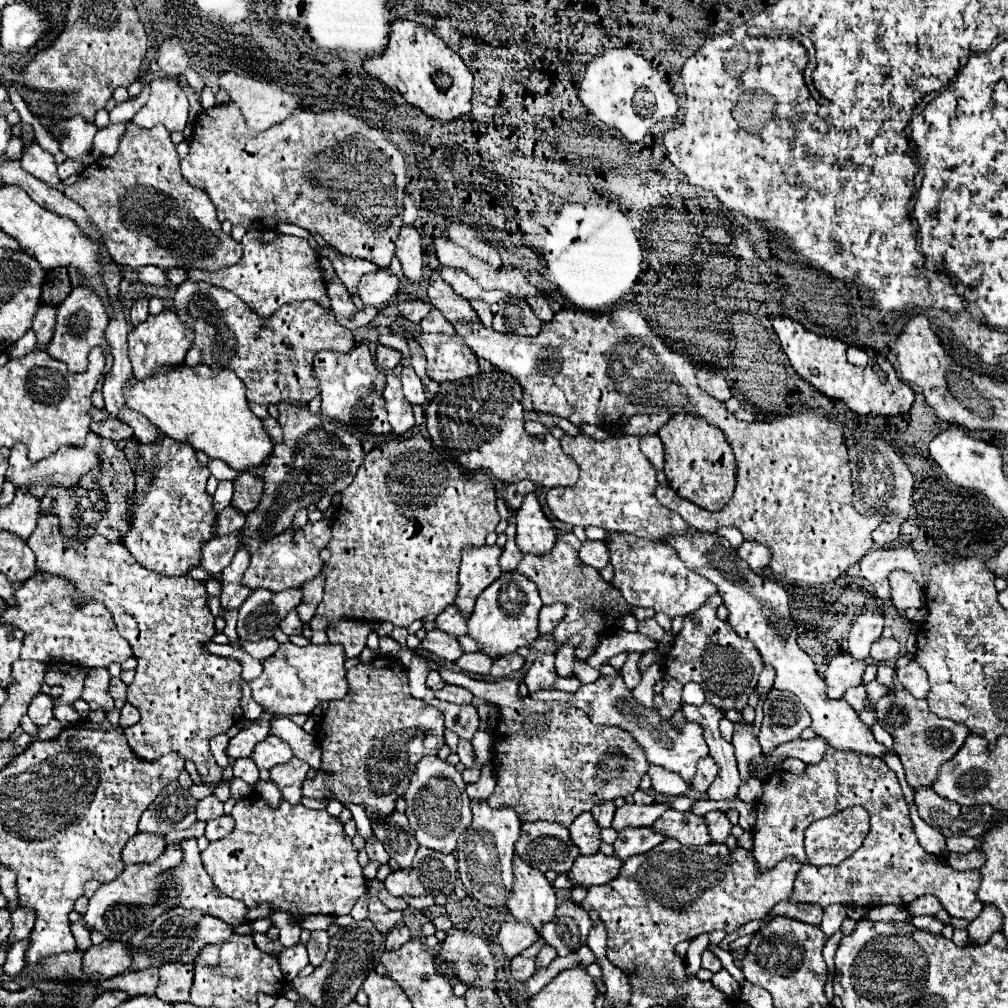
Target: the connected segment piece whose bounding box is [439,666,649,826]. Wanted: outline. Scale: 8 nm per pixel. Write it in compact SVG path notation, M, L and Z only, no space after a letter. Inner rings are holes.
M441 666L445 682L467 688L473 696L493 702L501 716L493 730L497 786L487 798L491 808L513 808L521 822L559 822L569 826L595 804L625 798L639 788L649 762L635 738L619 726L593 724L591 718L567 702L519 698L521 679L479 682L459 670Z

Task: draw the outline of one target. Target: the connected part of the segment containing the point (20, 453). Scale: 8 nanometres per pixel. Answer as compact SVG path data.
M89 432L85 446L63 446L59 448L55 454L51 454L49 458L43 458L39 462L29 462L27 460L27 448L23 448L23 444L15 444L11 448L11 456L9 456L9 468L7 468L7 480L15 484L15 488L27 488L29 494L33 494L35 498L43 498L49 486L57 486L57 488L77 488L81 474L91 472L93 468L101 466L101 436L95 432Z

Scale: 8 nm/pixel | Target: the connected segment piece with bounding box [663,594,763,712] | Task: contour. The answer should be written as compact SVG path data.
M715 594L707 602L709 604L699 608L695 616L685 618L683 630L673 640L671 650L663 656L665 674L675 678L679 684L687 684L687 682L701 684L707 702L719 708L721 712L729 712L729 710L741 712L747 706L749 694L757 686L759 674L763 670L763 660L749 640L739 638L727 622L721 622L715 616L715 610L721 604L719 594Z

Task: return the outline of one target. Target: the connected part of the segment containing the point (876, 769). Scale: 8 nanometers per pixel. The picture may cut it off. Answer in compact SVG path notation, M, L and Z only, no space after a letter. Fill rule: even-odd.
M829 748L819 764L811 764L803 774L789 774L775 770L763 784L763 798L755 806L757 822L753 826L753 858L759 872L775 868L779 860L789 856L797 858L803 866L797 874L791 904L819 904L827 908L831 904L843 906L909 906L915 898L933 894L939 898L943 908L953 918L973 920L983 910L977 890L981 872L965 870L959 872L943 862L943 858L923 850L915 836L915 826L909 816L909 806L901 792L899 780L893 770L879 758L871 758L861 752L847 752ZM861 806L869 812L871 828L861 844L847 860L839 866L815 868L807 864L803 850L805 828L821 818L837 814L845 808Z

